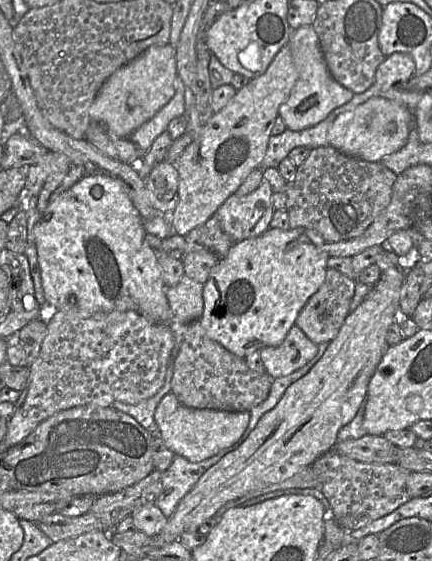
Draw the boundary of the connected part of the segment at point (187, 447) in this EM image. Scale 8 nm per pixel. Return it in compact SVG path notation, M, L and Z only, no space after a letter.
M169 392L159 402L154 419L158 425L158 436L169 450L191 462L201 462L233 445L242 437L249 424L250 411L189 408Z

